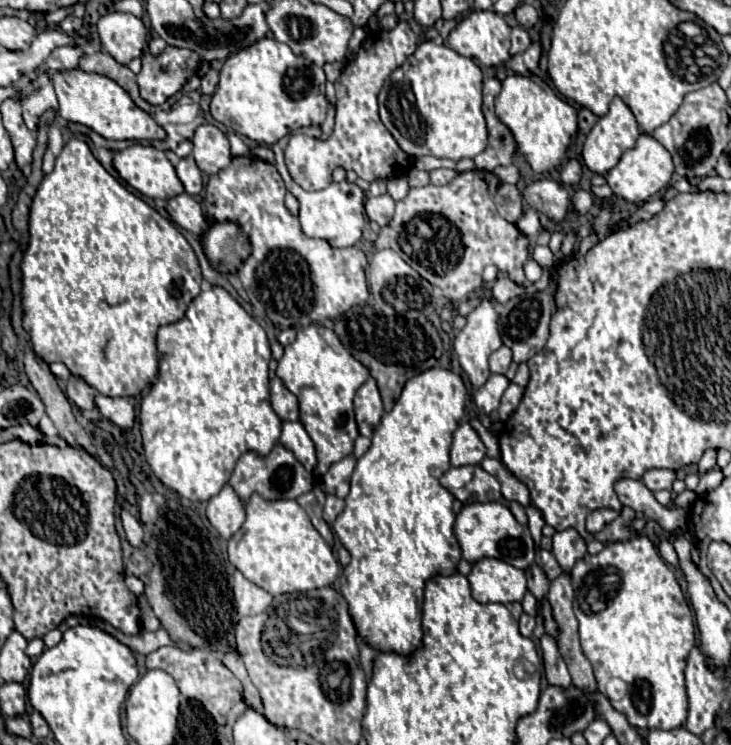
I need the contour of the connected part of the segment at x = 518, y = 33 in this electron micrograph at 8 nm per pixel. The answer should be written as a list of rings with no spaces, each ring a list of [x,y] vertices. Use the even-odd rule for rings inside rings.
[[[520,25],[512,27],[512,37],[510,37],[510,39],[512,39],[512,47],[510,47],[510,53],[512,53],[512,55],[526,51],[528,45],[530,45],[530,35],[528,35],[528,31],[526,31],[524,27],[520,27]]]

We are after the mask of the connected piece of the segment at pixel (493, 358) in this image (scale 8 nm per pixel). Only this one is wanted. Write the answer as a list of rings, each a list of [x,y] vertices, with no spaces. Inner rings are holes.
[[[502,345],[500,349],[496,349],[492,355],[490,355],[490,371],[492,373],[500,373],[504,375],[508,371],[512,363],[512,353],[510,349],[506,349],[506,345]]]

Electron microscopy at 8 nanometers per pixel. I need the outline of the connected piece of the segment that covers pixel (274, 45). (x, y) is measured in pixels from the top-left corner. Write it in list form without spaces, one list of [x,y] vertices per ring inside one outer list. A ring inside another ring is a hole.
[[[264,37],[224,61],[220,69],[220,85],[210,99],[210,115],[236,135],[244,135],[256,143],[274,145],[294,129],[324,123],[328,111],[324,83],[326,77],[322,67],[316,67],[294,55],[288,45],[272,37]],[[302,67],[310,69],[312,87],[304,97],[290,97],[284,89],[284,75],[288,69]]]

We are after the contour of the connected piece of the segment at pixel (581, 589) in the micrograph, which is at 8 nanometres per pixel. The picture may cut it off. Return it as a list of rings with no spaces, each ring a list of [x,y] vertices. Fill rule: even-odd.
[[[636,537],[630,539],[626,543],[608,543],[598,555],[586,555],[582,561],[578,561],[570,573],[572,579],[572,587],[574,587],[574,613],[576,619],[580,623],[580,643],[582,643],[582,651],[588,657],[588,661],[594,667],[594,675],[598,681],[598,689],[602,695],[610,697],[610,703],[614,705],[614,709],[618,709],[620,713],[626,715],[626,719],[630,721],[630,725],[634,727],[642,727],[642,729],[674,729],[684,725],[686,721],[686,687],[684,687],[684,669],[686,669],[686,657],[690,653],[690,649],[696,645],[696,627],[694,627],[694,617],[690,611],[690,605],[672,573],[672,569],[662,561],[662,557],[658,555],[656,547],[652,545],[652,541],[648,537]],[[612,679],[620,679],[626,683],[626,689],[622,695],[618,695],[618,699],[614,699],[614,695],[608,693],[608,683]]]

